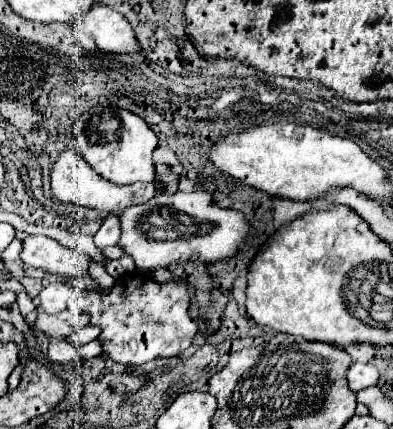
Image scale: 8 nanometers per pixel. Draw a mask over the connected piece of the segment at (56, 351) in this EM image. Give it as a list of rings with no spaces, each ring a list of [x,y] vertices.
[[[52,340],[50,342],[50,350],[48,350],[48,358],[50,362],[72,362],[78,356],[78,348],[74,344],[68,344],[66,340]]]

